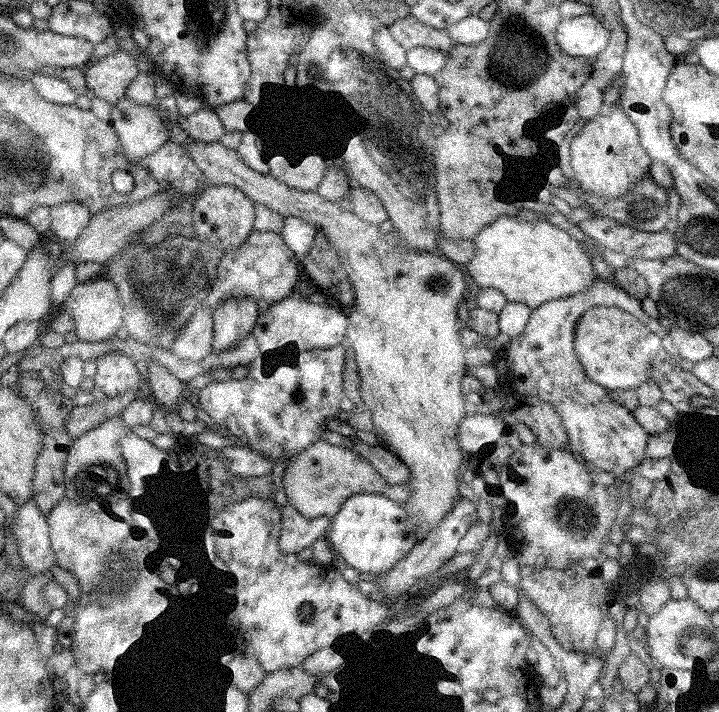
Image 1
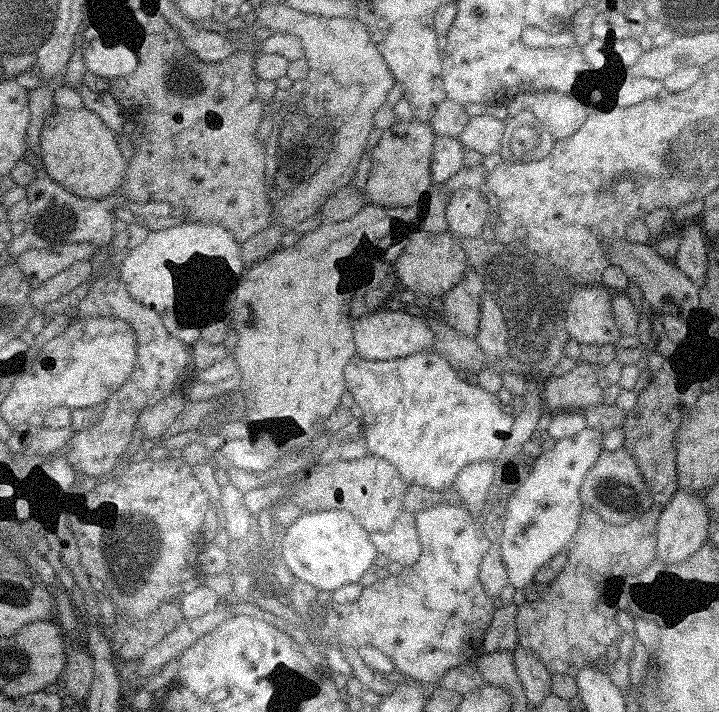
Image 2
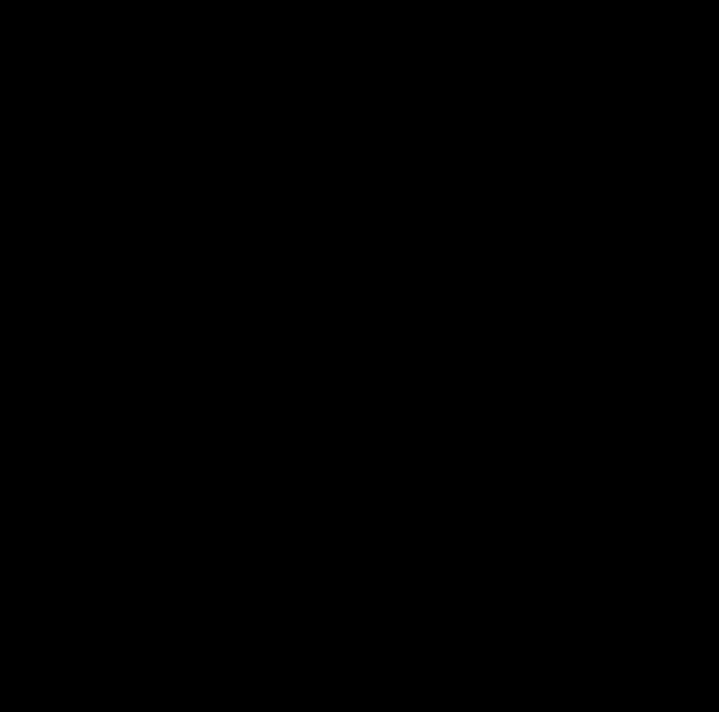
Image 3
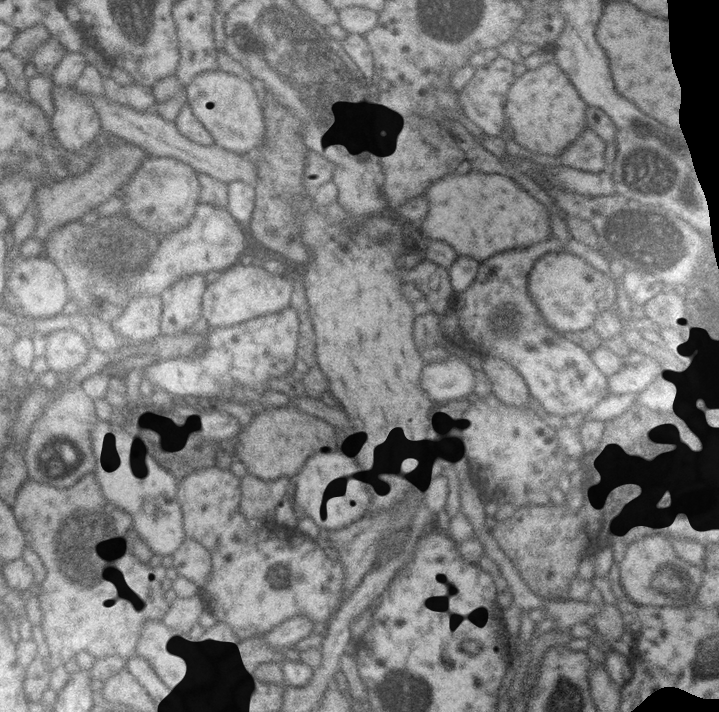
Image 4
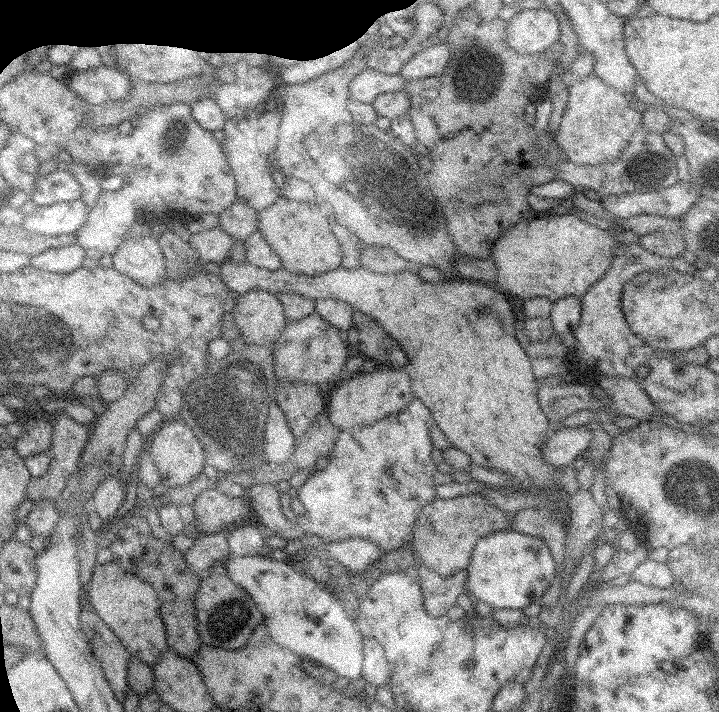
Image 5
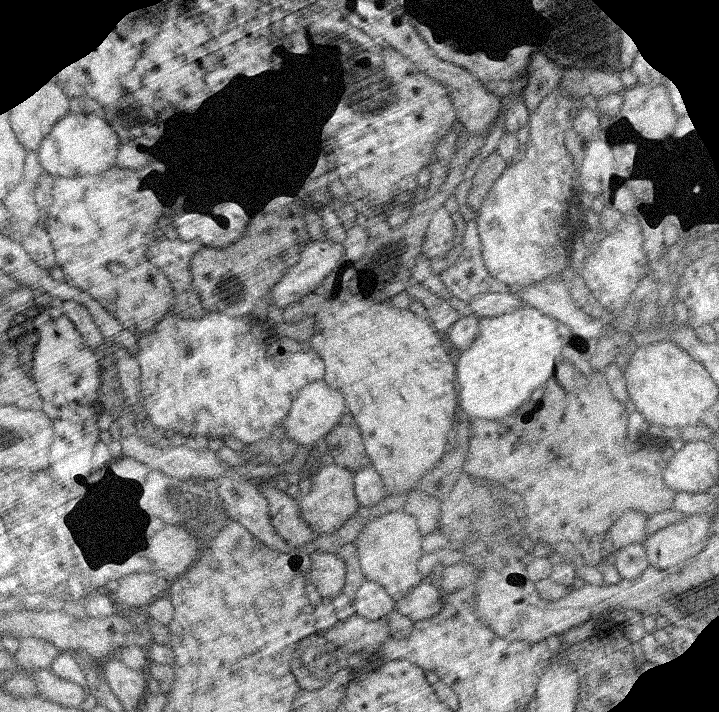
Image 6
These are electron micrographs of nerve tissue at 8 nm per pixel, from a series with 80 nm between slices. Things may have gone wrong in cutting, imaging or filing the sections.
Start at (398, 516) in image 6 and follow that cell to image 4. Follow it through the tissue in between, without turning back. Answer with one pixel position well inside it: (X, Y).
(232, 111)

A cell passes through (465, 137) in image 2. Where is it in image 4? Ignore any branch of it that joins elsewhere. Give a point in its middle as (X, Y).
(134, 96)

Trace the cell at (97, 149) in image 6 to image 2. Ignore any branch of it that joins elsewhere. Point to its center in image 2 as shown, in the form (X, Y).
(406, 703)

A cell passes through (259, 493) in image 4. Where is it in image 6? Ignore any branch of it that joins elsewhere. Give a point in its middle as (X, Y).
(172, 257)

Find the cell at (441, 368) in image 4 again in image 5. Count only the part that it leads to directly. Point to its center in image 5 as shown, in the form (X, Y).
(563, 446)

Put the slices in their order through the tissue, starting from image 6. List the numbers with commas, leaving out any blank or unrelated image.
6, 2, 5, 1, 4

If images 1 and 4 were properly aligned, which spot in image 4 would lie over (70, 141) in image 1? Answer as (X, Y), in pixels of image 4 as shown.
(9, 123)

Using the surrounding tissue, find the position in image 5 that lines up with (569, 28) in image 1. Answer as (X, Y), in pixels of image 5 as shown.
(514, 26)

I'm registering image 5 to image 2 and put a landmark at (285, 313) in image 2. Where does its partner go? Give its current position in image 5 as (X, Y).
(468, 335)

